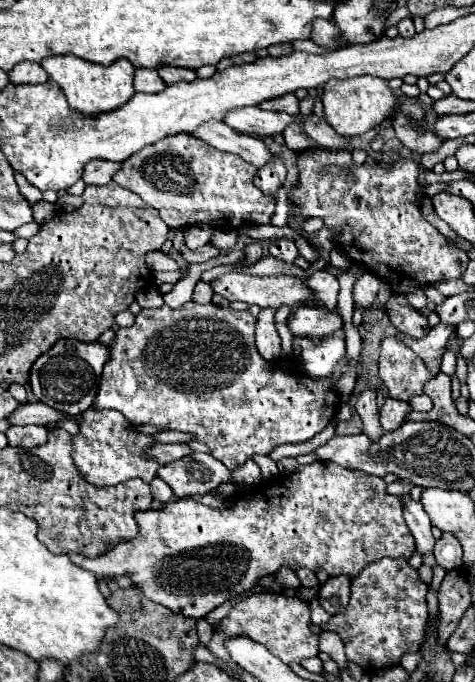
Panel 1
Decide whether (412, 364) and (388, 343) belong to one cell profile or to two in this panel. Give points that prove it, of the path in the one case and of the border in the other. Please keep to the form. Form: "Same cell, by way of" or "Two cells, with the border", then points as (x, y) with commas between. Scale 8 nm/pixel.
Same cell, by way of (398, 355)

